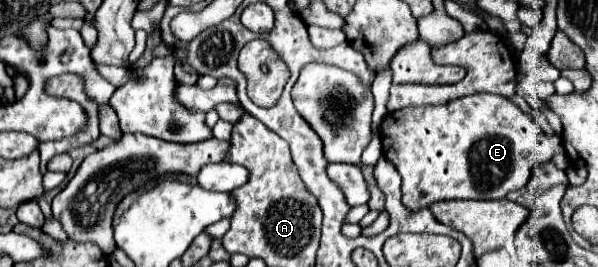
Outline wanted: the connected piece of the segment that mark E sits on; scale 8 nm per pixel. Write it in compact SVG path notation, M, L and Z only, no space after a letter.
M491 93L459 97L437 107L405 107L393 111L381 123L381 143L385 157L397 167L403 179L403 205L409 209L421 209L441 199L503 199L509 191L525 187L531 171L539 163L547 163L563 151L561 137L543 137L533 117L523 113L511 99Z

